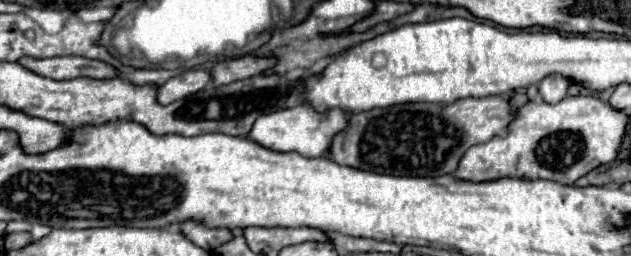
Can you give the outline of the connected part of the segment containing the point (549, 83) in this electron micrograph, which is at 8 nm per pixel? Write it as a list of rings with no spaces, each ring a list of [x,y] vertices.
[[[547,76],[541,84],[539,84],[539,94],[543,96],[545,102],[555,104],[557,100],[563,100],[567,96],[567,88],[569,88],[569,80],[565,80],[563,76]]]

